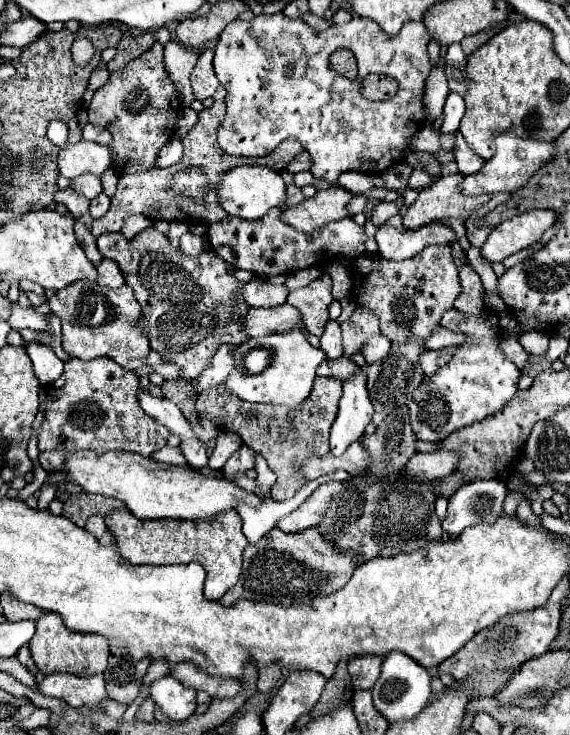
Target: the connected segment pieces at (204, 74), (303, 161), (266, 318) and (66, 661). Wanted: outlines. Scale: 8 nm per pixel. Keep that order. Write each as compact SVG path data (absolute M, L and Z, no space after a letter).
M206 49L200 57L196 67L192 69L190 81L192 81L192 89L194 89L194 97L198 101L204 101L208 97L214 95L216 87L218 87L218 79L214 75L214 67L212 67L212 59L214 59L214 49Z
M300 153L300 155L296 155L296 157L286 165L286 171L288 171L288 173L308 171L308 169L310 169L310 157L308 157L308 153Z
M284 303L276 309L252 309L244 319L244 329L252 337L288 333L292 329L304 329L302 315L296 307Z
M46 611L38 621L36 621L36 635L30 641L30 653L34 663L44 675L56 673L56 671L66 671L74 675L96 675L106 669L108 657L110 657L110 647L108 639L102 635L94 633L74 633L66 629L62 617L58 613Z

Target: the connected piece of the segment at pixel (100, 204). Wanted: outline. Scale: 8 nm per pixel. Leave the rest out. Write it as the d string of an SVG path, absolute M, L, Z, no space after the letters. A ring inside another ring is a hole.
M100 193L98 197L94 197L94 199L90 201L90 215L92 215L92 219L104 217L108 209L110 209L110 199L108 199L104 193Z

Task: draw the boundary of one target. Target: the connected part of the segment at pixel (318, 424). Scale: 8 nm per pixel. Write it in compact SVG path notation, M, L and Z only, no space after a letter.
M316 377L308 401L304 401L304 405L298 405L296 409L286 409L282 405L252 405L248 401L240 401L220 385L214 389L206 389L198 395L196 411L200 419L210 419L220 431L238 433L244 445L260 453L268 461L268 467L278 475L278 481L272 489L272 497L288 499L306 483L300 477L302 461L310 455L324 457L330 453L328 437L330 427L338 413L340 395L342 395L340 381Z

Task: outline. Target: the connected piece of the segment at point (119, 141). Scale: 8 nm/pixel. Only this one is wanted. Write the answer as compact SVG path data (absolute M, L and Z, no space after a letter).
M154 43L144 55L126 63L122 69L110 73L110 79L100 87L88 107L88 121L108 129L114 137L114 169L118 175L140 173L154 167L160 147L164 147L170 137L166 137L176 123L176 111L172 103L178 99L168 71L164 65L164 45Z

